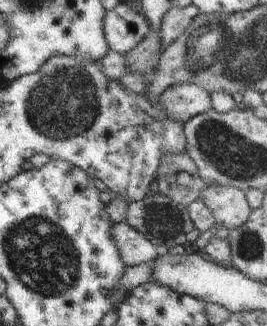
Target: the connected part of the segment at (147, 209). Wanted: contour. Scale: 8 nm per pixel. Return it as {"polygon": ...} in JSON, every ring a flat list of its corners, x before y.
{"polygon":[[160,191,156,194,146,195,142,200,128,203,124,223,134,228,145,236,154,246,174,247,186,242,194,242,199,236,199,230,189,217,188,209,185,205,175,203]]}

